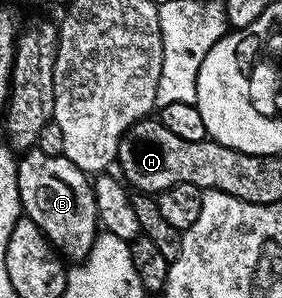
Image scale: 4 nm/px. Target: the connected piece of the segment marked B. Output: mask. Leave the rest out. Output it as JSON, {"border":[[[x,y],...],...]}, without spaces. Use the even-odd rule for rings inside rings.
{"border":[[[38,148],[23,150],[16,163],[18,195],[23,216],[29,217],[48,236],[52,248],[68,263],[85,261],[96,242],[98,214],[93,182],[70,159],[46,155]]]}

